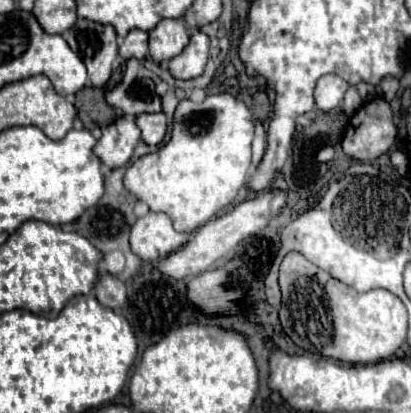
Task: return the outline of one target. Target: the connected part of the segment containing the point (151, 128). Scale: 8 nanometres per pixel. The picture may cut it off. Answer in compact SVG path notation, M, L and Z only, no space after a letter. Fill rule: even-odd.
M142 113L136 117L136 125L140 129L142 141L156 147L162 143L166 133L166 117L164 113Z

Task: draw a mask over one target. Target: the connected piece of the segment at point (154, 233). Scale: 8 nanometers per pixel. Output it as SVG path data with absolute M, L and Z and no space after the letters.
M150 211L134 223L130 233L130 247L142 261L154 263L182 249L188 239L190 237L186 233L178 233L172 227L168 215Z

